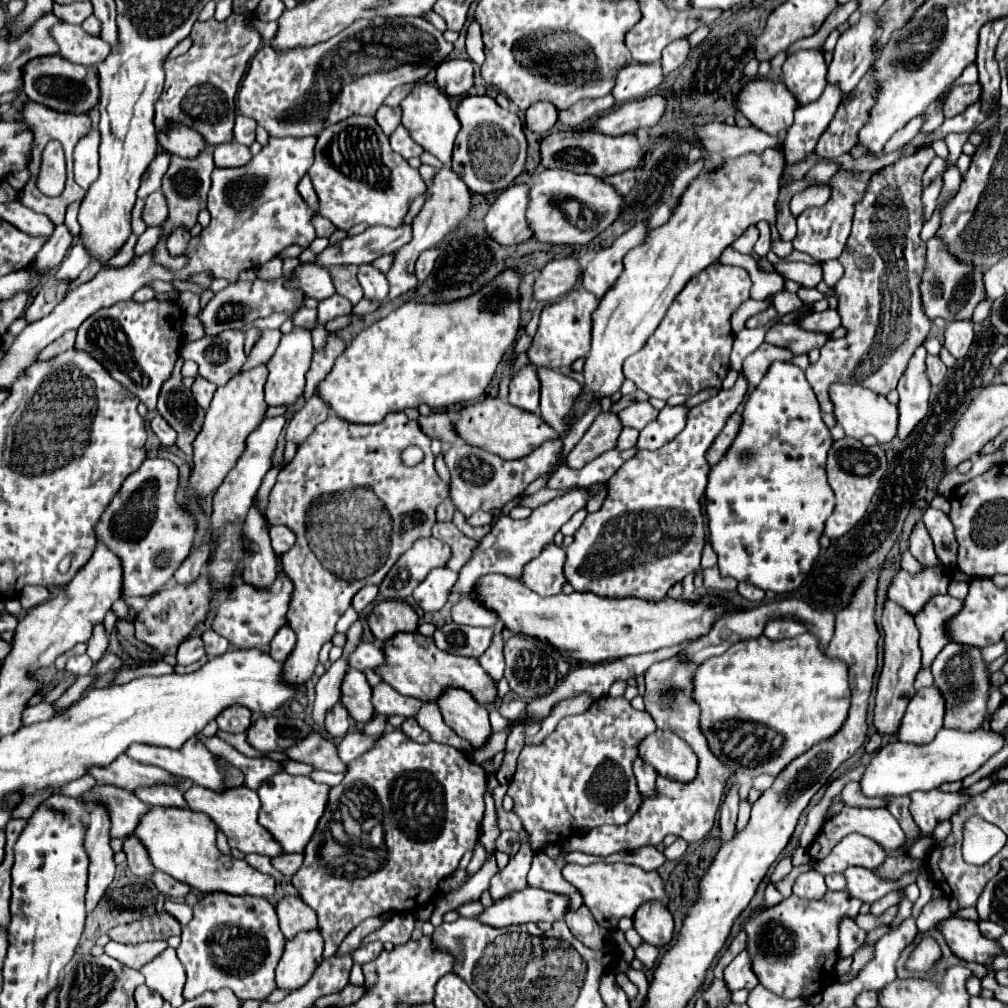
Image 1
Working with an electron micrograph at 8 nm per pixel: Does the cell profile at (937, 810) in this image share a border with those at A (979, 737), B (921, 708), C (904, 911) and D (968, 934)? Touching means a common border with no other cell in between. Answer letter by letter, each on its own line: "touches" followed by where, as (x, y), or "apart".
A: touches (923, 791)
B: apart
C: apart
D: apart

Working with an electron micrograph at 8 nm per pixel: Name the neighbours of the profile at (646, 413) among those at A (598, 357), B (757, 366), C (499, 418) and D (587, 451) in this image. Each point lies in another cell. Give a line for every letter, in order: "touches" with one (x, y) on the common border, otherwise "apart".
A: apart
B: apart
C: apart
D: touches (620, 419)

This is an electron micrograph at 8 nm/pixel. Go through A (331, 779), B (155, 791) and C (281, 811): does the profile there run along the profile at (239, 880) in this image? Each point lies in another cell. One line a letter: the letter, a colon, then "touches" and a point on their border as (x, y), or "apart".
A: apart
B: touches (167, 806)
C: apart

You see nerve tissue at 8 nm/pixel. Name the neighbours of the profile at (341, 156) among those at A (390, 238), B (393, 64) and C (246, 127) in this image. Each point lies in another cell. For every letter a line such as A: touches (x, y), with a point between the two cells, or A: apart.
A: touches (385, 225)
B: touches (343, 120)
C: apart

